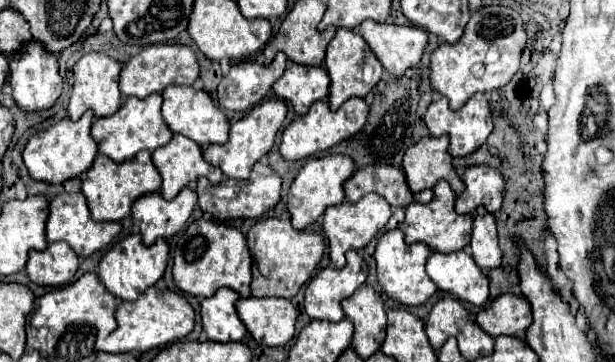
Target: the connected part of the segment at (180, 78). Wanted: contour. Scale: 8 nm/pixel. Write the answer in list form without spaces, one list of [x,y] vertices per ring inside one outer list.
[[[154,45],[146,47],[138,55],[134,55],[120,71],[120,93],[124,97],[144,99],[152,93],[162,93],[168,85],[192,85],[198,77],[196,55],[186,45]]]

